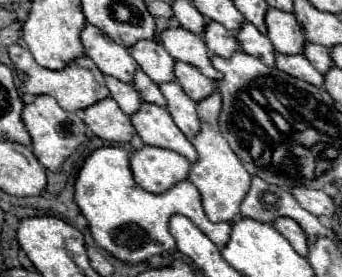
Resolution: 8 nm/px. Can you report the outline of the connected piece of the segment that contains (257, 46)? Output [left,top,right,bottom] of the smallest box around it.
[234,22,276,66]

